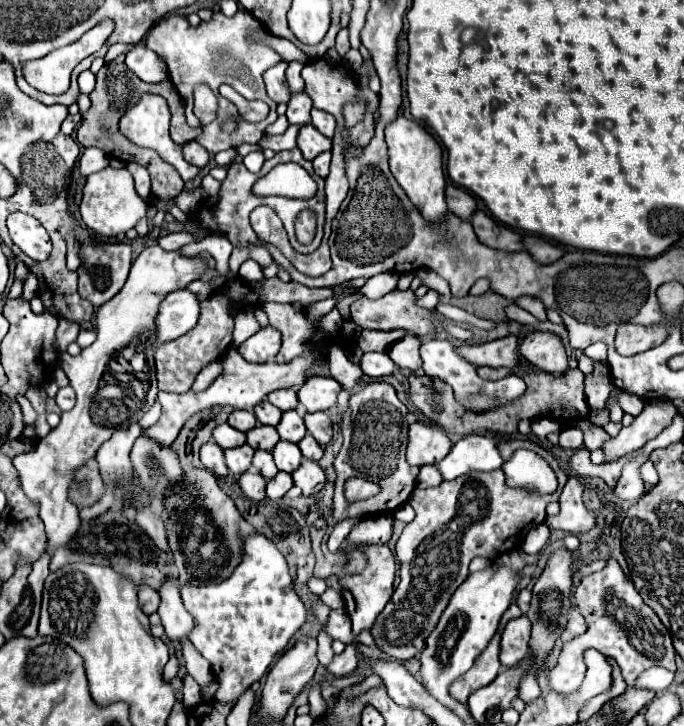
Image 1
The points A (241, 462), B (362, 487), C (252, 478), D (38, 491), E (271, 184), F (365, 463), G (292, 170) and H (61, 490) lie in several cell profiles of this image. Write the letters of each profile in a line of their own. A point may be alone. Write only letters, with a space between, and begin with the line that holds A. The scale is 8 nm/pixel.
A
B
C
D H
E G
F

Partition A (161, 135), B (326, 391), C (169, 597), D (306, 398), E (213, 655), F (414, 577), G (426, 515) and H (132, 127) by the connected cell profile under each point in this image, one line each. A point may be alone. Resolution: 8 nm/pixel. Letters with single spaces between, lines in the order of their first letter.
A H
B D
C
E
F G

